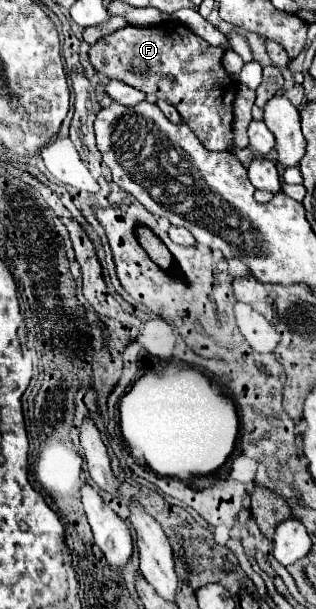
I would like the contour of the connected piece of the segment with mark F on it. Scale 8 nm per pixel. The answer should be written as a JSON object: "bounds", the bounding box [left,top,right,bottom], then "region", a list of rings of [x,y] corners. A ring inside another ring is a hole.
{"bounds":[88,20,238,150],"region":[[[166,20],[152,28],[124,26],[112,34],[100,38],[88,50],[90,64],[96,72],[108,76],[110,80],[122,80],[124,84],[130,84],[132,88],[138,88],[144,94],[156,94],[156,98],[172,104],[180,112],[182,120],[196,134],[196,138],[208,150],[230,150],[230,146],[232,146],[234,112],[232,112],[232,102],[226,98],[226,92],[236,92],[238,84],[224,72],[224,68],[220,64],[222,54],[224,54],[222,48],[210,46],[206,40],[196,36],[190,28],[186,28],[178,20]]]}

